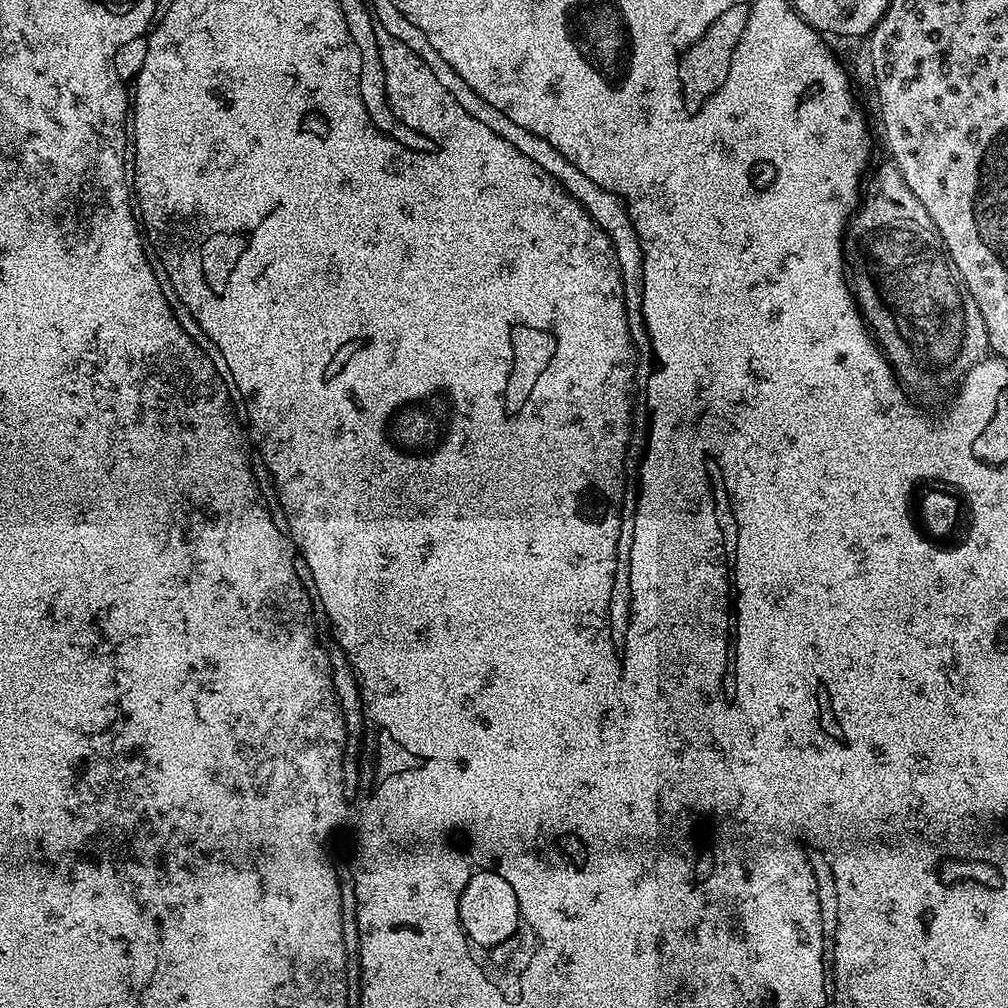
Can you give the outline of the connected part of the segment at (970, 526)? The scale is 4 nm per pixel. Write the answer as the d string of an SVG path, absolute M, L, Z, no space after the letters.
M916 476L916 480L908 484L908 500L904 500L904 508L908 512L908 524L912 524L912 532L916 532L916 536L920 536L928 548L936 548L936 552L956 552L959 548L964 548L964 544L968 544L968 540L972 540L982 528L976 517L976 508L972 508L972 496L968 496L964 484L956 484L956 480L948 480L945 476Z

